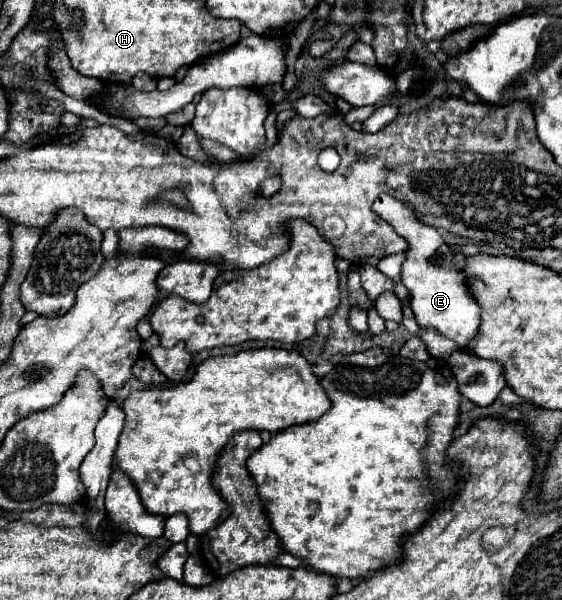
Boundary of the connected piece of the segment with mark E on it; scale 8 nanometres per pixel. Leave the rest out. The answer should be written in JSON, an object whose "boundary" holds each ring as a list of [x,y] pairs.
{"boundary":[[[381,194],[373,202],[373,212],[377,212],[383,220],[387,220],[399,236],[409,242],[407,260],[403,262],[401,270],[401,284],[409,288],[411,308],[419,328],[433,328],[445,338],[453,340],[457,346],[465,348],[471,340],[477,338],[481,326],[481,310],[475,298],[469,292],[467,276],[463,270],[453,268],[453,254],[447,242],[441,238],[437,228],[421,224],[403,202],[395,200],[389,194]]]}

